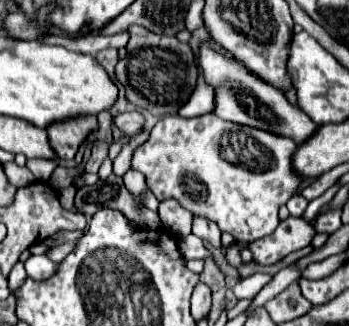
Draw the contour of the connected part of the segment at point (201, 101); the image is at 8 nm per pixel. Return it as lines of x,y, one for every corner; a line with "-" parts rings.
199,68
199,78
197,78
197,86
191,92
189,100
181,106
179,116
183,118
193,118
193,116
203,116
203,114
211,114
215,110
215,90
211,90
211,86
207,86
205,78
203,78
203,70

